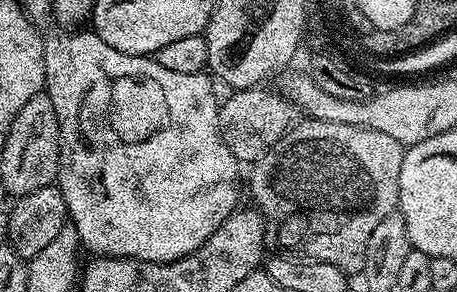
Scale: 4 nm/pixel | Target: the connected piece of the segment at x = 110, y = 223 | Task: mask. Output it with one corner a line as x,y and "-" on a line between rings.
60,30
50,35
44,42
44,86
50,102
54,102
54,114
58,114
58,130
60,131
60,175
58,187
68,207
70,224
80,235
80,243
85,249
92,251
93,257
117,256
118,258
134,258
142,262
162,262
169,264
178,258
186,258
202,246
226,222
226,218
238,207
236,201
236,183
240,180
241,161
230,154
226,142
222,142
218,130
218,96
212,89
214,80
204,72
194,74
178,74
174,70
166,70
166,66
158,66
152,56
131,56
122,50
114,50
114,46
106,46
102,38
94,30

